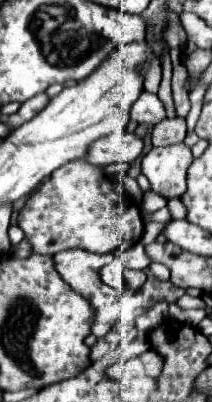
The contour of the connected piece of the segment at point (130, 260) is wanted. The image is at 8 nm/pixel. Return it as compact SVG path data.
M139 242L139 244L135 244L133 248L129 248L129 250L121 252L121 254L119 254L119 258L121 258L121 262L123 262L127 268L147 270L147 268L151 266L151 260L149 260L149 256L145 254L145 250L143 250L143 244L141 244L141 242Z

